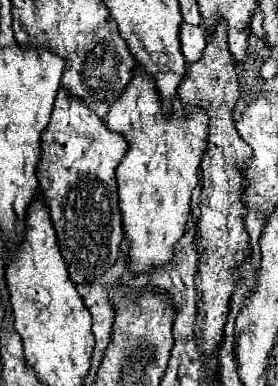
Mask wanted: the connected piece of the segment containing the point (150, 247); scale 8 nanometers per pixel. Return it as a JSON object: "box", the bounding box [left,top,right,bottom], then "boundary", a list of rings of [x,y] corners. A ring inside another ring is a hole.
{"box":[107,70,207,278],"boundary":[[[135,70],[135,76],[125,88],[125,94],[111,106],[107,114],[107,128],[111,132],[117,132],[125,136],[129,148],[127,154],[123,156],[121,164],[117,166],[117,196],[119,196],[119,208],[123,216],[123,232],[125,240],[129,242],[129,272],[133,278],[155,270],[163,268],[171,262],[175,244],[181,240],[185,234],[185,224],[191,214],[191,194],[193,190],[201,184],[199,172],[201,172],[201,158],[205,154],[205,134],[207,134],[207,122],[205,110],[193,110],[191,116],[181,114],[175,116],[171,114],[169,118],[163,116],[161,110],[161,98],[155,90],[155,82],[143,72]]]}

